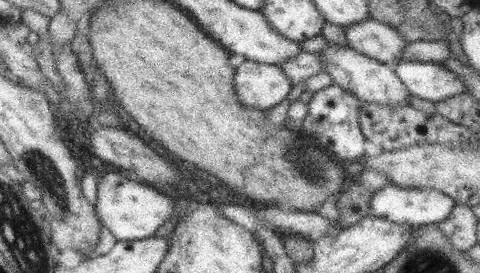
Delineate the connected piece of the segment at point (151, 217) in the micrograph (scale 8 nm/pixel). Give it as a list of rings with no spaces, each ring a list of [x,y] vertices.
[[[107,172],[97,180],[94,211],[102,226],[116,240],[139,240],[153,236],[153,232],[162,222],[169,219],[175,207],[173,197],[159,192],[155,187],[135,180],[128,174]]]

